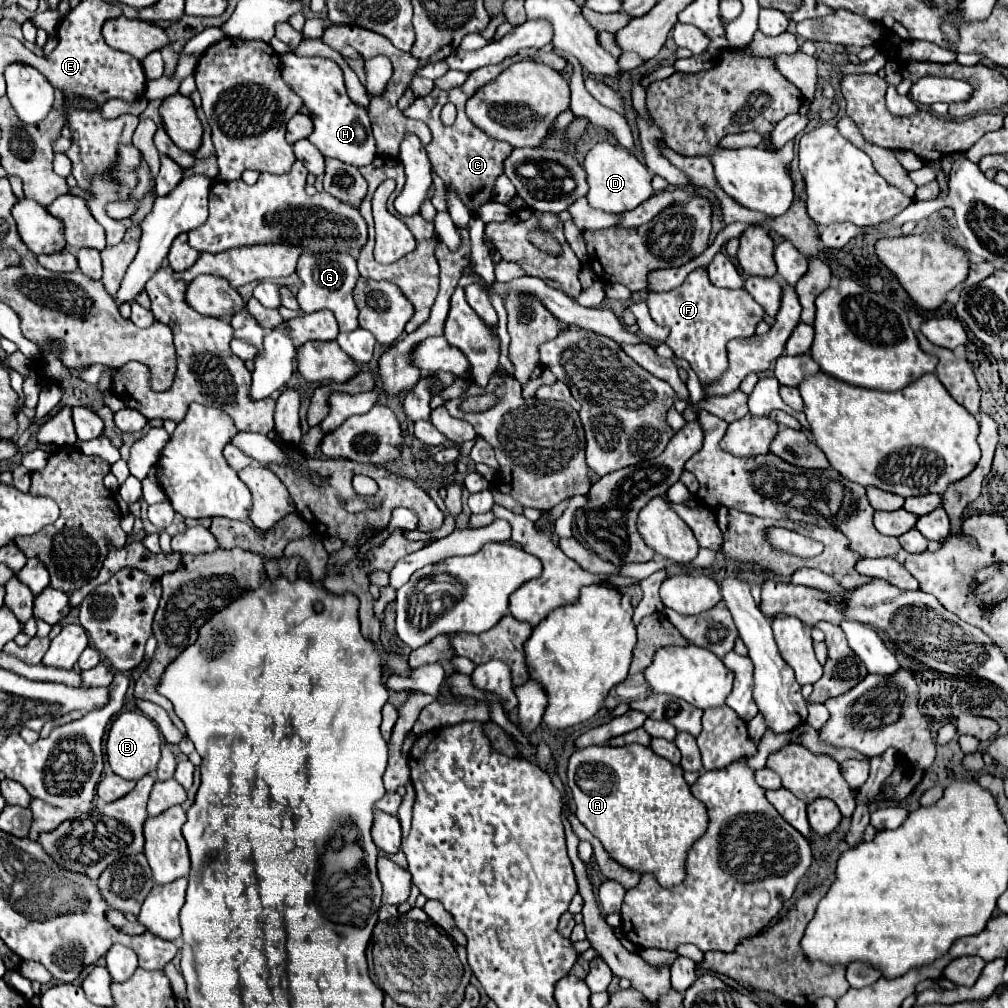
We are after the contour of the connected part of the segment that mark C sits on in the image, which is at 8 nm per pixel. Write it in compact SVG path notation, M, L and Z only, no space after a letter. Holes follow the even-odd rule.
M513 56L501 64L495 66L483 66L473 70L473 74L469 74L469 78L465 80L463 86L453 88L449 92L435 88L431 94L423 96L423 98L415 98L415 102L403 112L407 118L417 118L421 122L425 122L433 134L433 140L425 146L427 156L433 164L433 170L439 178L443 178L445 186L449 186L459 198L461 202L467 206L467 210L471 212L473 218L479 216L479 208L487 202L493 200L493 188L495 188L495 180L503 174L505 170L505 160L509 158L513 146L509 146L507 142L495 140L487 134L483 134L481 130L477 130L477 126L473 126L473 122L469 122L467 114L465 114L465 102L475 94L477 88L485 86L487 82L495 80L509 64L517 62L517 60L525 60L523 56ZM453 102L457 106L457 120L453 126L445 126L439 118L439 112L443 108L443 104Z

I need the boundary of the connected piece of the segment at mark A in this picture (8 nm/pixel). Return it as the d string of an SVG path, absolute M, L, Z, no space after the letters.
M627 744L621 748L589 746L571 754L567 786L575 802L577 818L595 838L599 838L615 862L641 876L653 874L663 888L673 888L685 880L689 848L701 838L701 834L705 834L709 814L691 794L691 786L685 782L681 766L673 766L671 760L657 756L643 744Z

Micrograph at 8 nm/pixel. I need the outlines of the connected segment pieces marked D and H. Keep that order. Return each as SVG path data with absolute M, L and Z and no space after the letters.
M599 142L585 156L583 168L587 174L587 184L589 184L587 202L589 202L589 206L593 206L597 210L619 214L619 212L637 208L641 202L645 202L653 194L651 174L647 170L647 166L643 166L629 150L625 150L621 146L613 146L609 142Z
M285 52L281 54L281 74L287 86L301 96L303 106L309 108L309 116L313 120L313 132L309 134L309 142L315 144L323 156L349 162L357 168L373 162L377 152L367 110L347 96L343 70L337 62L329 58L303 58L295 52Z

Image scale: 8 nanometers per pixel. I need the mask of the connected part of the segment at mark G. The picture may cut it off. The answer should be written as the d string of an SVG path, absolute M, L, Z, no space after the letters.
M301 254L297 264L297 274L303 282L303 286L297 292L297 302L303 312L313 312L313 298L317 310L331 310L339 322L339 332L351 332L357 330L357 306L353 302L353 288L359 278L357 262L351 254Z

